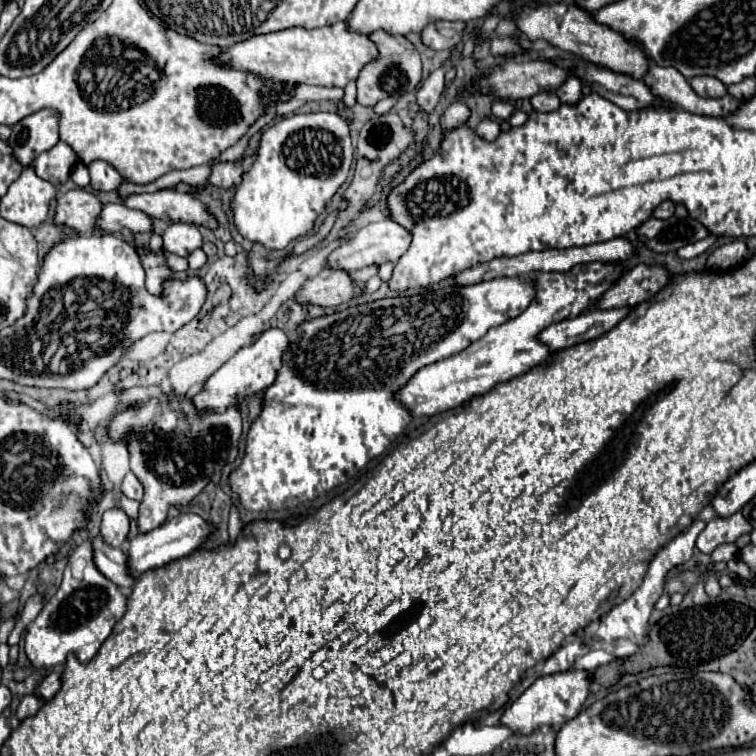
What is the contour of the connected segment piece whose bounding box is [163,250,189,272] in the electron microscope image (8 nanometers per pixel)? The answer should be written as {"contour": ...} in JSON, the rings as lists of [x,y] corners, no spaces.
{"contour":[[[163,250],[163,254],[165,254],[165,258],[167,258],[167,264],[169,264],[175,272],[187,272],[187,270],[189,270],[187,260],[183,260],[181,256],[171,256],[171,254],[165,252],[165,250]]]}

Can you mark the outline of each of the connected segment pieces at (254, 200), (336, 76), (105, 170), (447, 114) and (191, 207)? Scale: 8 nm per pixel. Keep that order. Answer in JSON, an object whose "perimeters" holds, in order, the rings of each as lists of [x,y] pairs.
{"perimeters":[[[[329,112],[315,114],[293,114],[291,118],[281,118],[263,130],[257,160],[251,170],[243,174],[241,186],[235,190],[231,202],[235,212],[235,226],[239,234],[251,242],[263,244],[267,250],[285,250],[293,240],[305,236],[313,230],[319,214],[325,212],[337,190],[345,184],[353,164],[353,144],[347,122]]],[[[347,22],[305,30],[287,28],[271,34],[259,34],[245,42],[237,42],[227,50],[221,50],[213,60],[221,66],[245,70],[261,80],[275,80],[287,84],[313,84],[327,88],[345,88],[349,80],[355,80],[361,68],[377,56],[373,42],[365,34],[349,30]]],[[[95,160],[89,164],[89,174],[91,174],[91,188],[95,192],[111,192],[117,190],[121,184],[121,174],[109,166],[103,160]]],[[[453,102],[453,104],[441,114],[439,124],[441,124],[443,128],[457,128],[457,126],[461,126],[461,124],[467,124],[469,118],[471,118],[471,110],[469,110],[465,104],[461,104],[461,102]]],[[[159,190],[153,194],[137,194],[129,196],[123,206],[131,210],[141,210],[159,220],[171,222],[187,222],[203,228],[215,230],[219,226],[217,218],[205,208],[201,200],[191,194],[181,194],[175,190]]]]}

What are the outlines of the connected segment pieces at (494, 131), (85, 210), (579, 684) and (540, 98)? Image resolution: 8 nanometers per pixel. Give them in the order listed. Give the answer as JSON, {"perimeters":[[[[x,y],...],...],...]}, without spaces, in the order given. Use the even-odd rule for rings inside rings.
{"perimeters":[[[[483,120],[479,126],[477,126],[477,134],[483,138],[483,140],[495,140],[501,132],[501,126],[499,122],[495,120]]],[[[75,188],[57,198],[57,212],[53,216],[55,226],[69,226],[81,234],[95,230],[95,220],[101,212],[101,202],[95,194]]],[[[571,668],[571,670],[565,670],[565,672],[541,676],[505,710],[505,714],[501,716],[501,724],[509,726],[509,728],[513,728],[515,732],[521,732],[521,734],[529,734],[543,724],[553,726],[553,728],[561,728],[567,720],[571,720],[579,714],[583,702],[589,696],[591,684],[593,684],[593,680],[591,680],[589,670]]],[[[541,92],[541,94],[535,94],[531,98],[531,106],[537,112],[553,112],[553,110],[557,110],[561,106],[561,102],[555,96],[555,92]]]]}

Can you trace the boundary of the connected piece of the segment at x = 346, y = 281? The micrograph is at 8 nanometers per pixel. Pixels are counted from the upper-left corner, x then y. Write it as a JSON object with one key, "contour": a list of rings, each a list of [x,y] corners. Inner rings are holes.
{"contour":[[[325,268],[317,276],[307,278],[301,288],[295,292],[293,300],[297,304],[315,304],[315,306],[339,306],[355,298],[355,282],[343,270]]]}

